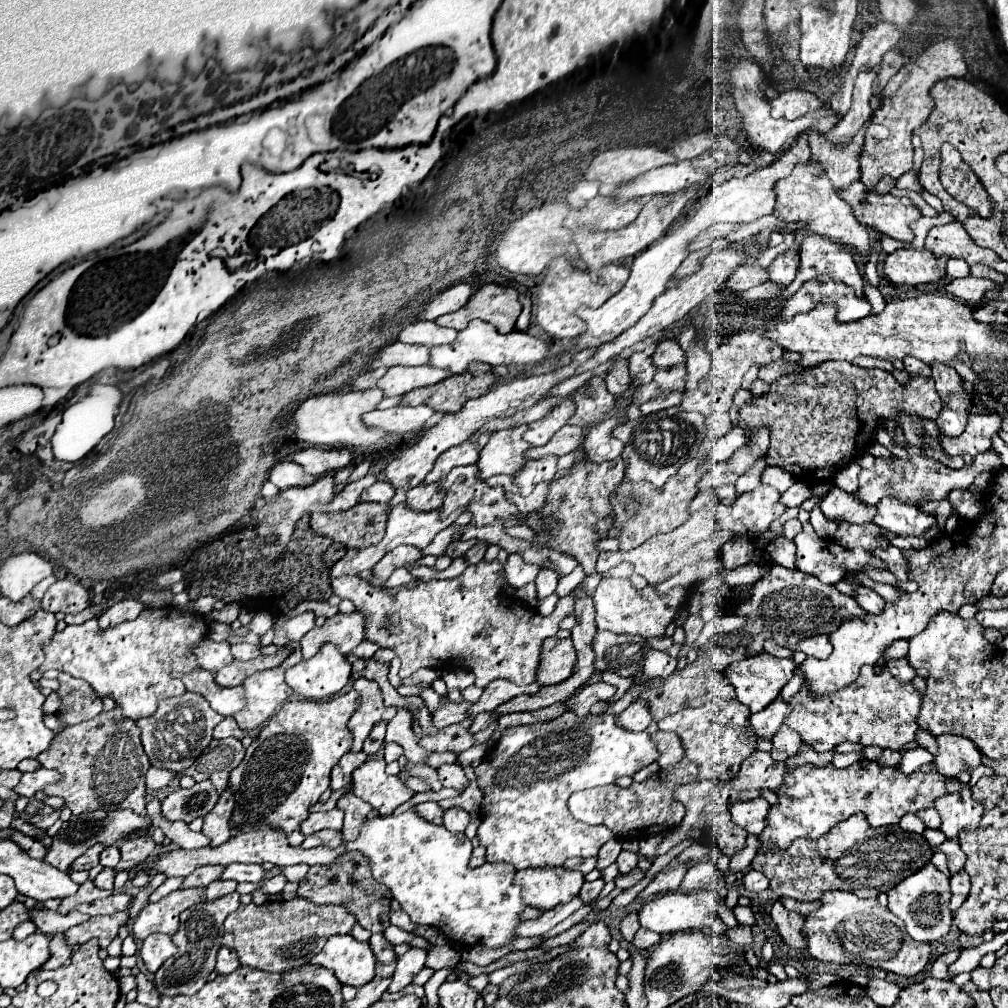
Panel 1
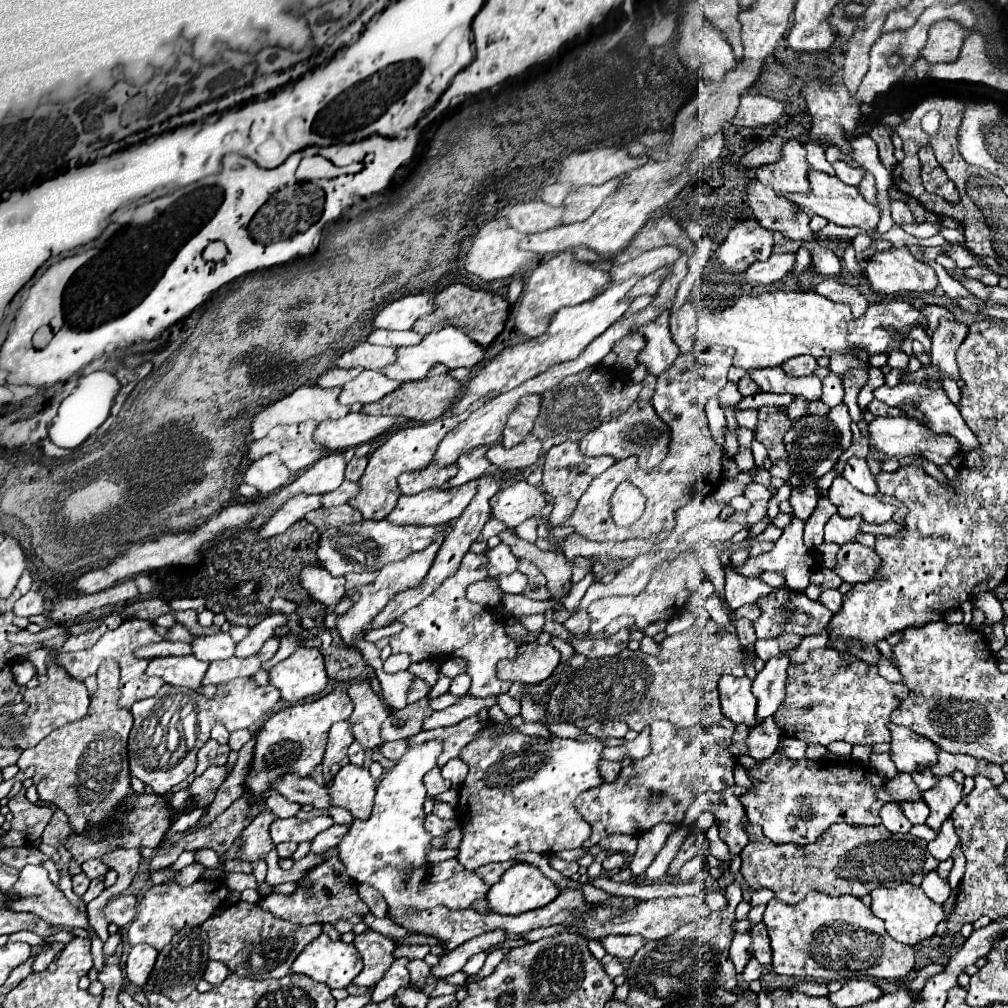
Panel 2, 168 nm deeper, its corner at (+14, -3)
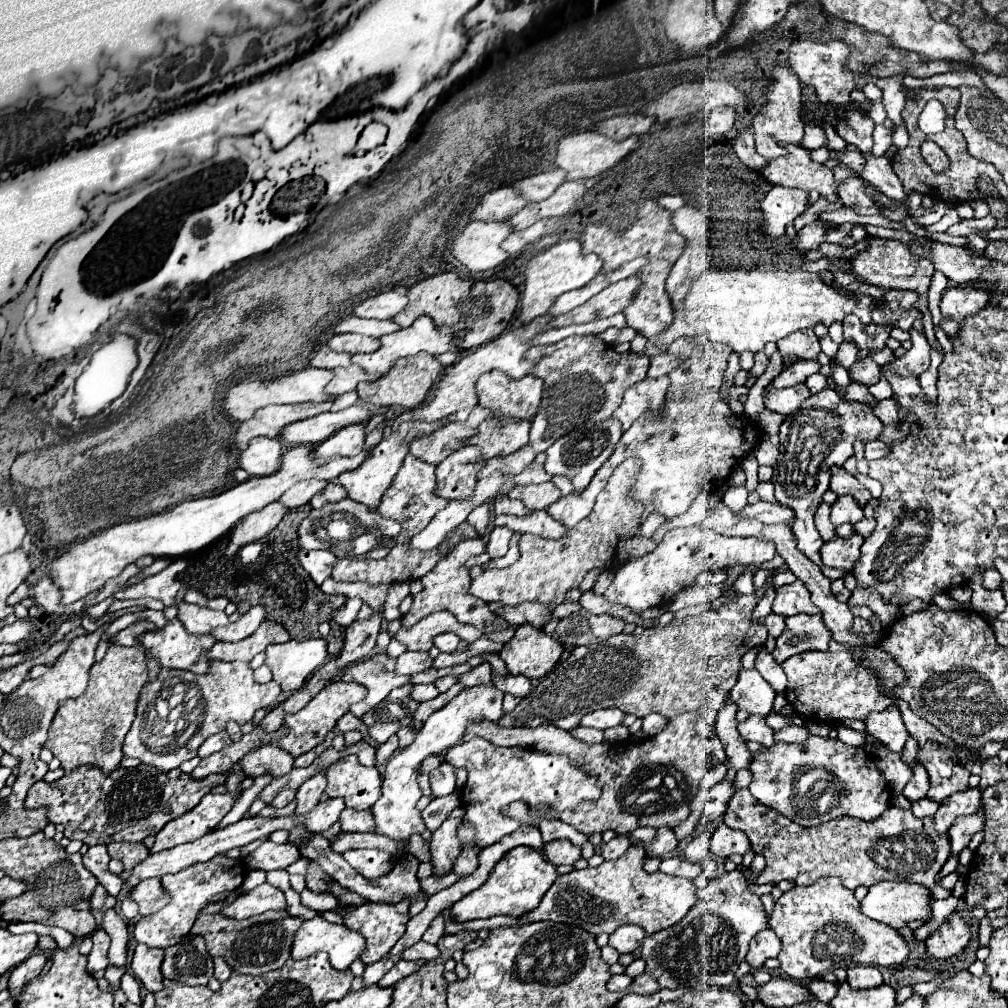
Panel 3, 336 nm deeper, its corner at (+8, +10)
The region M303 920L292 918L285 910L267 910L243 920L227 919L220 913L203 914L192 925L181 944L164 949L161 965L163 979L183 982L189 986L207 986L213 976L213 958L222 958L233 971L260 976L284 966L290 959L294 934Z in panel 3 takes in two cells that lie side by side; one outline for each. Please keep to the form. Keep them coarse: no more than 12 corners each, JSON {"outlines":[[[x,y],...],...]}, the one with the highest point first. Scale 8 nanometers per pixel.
{"outlines":[[[267,910],[203,914],[189,935],[212,959],[260,976],[290,959],[303,920]],[[187,935],[165,948],[163,979],[207,986],[213,959]]]}

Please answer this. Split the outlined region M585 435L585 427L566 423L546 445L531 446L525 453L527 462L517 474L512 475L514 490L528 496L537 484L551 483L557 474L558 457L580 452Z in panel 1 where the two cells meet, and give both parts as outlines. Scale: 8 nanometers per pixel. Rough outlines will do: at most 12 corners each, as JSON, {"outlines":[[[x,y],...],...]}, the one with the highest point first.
{"outlines":[[[567,424],[544,446],[531,446],[526,459],[580,452],[585,427]],[[557,456],[527,462],[512,475],[513,488],[528,496],[557,474]]]}

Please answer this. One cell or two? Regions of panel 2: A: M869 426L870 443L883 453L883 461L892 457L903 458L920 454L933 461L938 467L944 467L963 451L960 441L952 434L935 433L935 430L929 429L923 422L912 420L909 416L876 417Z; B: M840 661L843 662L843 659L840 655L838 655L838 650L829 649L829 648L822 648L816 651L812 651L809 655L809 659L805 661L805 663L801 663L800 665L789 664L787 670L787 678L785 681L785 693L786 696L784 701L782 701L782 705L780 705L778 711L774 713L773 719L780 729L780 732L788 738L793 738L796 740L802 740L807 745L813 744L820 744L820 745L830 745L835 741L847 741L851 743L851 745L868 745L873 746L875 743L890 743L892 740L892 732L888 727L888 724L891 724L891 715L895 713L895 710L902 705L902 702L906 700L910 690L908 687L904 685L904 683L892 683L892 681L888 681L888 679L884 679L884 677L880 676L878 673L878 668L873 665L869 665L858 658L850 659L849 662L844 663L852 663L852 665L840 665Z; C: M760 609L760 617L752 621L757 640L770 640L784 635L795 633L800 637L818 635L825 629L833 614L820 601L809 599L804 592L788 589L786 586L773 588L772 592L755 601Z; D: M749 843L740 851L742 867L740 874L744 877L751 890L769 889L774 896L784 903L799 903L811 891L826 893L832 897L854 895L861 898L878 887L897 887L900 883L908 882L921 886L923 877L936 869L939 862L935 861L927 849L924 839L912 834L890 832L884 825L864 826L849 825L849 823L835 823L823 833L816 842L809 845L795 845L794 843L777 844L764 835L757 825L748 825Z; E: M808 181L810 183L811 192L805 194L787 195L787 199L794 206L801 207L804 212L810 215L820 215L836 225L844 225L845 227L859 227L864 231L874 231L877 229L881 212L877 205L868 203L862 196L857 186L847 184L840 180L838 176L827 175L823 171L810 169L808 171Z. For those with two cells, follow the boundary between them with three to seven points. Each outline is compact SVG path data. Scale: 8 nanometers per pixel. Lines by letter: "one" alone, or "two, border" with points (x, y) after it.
A: one
B: one
C: one
D: one
E: one

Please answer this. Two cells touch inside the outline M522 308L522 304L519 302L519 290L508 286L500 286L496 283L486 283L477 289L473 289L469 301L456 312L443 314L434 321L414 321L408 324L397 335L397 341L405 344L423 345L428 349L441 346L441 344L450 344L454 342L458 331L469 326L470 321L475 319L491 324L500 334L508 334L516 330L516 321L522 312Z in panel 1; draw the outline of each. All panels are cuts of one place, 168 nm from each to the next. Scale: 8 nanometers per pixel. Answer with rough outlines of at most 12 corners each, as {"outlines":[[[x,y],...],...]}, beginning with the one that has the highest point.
{"outlines":[[[496,283],[473,289],[456,312],[433,322],[459,331],[479,319],[498,333],[516,330],[519,290]],[[414,321],[397,341],[428,347],[454,342],[458,331]]]}

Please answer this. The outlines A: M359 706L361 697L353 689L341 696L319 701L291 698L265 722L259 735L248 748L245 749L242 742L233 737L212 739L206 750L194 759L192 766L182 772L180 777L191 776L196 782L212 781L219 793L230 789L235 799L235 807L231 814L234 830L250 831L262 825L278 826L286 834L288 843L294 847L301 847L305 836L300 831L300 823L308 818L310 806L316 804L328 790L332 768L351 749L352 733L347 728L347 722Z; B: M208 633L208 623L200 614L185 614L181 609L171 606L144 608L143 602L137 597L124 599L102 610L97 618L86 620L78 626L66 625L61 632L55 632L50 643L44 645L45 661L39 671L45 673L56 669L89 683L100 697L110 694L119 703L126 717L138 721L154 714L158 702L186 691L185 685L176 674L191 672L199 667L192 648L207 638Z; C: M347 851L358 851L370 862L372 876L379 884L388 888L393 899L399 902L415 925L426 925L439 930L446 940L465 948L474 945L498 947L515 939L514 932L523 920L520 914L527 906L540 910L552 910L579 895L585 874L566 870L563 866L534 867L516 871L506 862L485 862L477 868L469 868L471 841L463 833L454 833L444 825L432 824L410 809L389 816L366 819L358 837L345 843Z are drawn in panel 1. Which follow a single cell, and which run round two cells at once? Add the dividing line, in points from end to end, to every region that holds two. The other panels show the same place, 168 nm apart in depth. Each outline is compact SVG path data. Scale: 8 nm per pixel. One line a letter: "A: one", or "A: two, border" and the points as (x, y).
A: two, border (245, 749), (243, 758), (229, 773), (229, 788)
B: two, border (143, 607), (134, 619), (124, 620), (105, 630), (98, 628), (97, 618)
C: two, border (517, 871), (513, 875), (513, 881), (520, 887), (520, 895), (527, 905)

